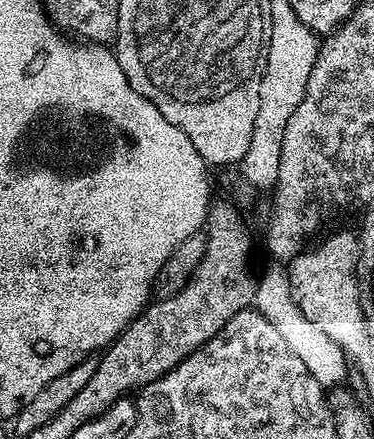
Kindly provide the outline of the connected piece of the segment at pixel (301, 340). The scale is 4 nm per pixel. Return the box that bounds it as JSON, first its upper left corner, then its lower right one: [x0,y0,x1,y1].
[255,263,349,388]

